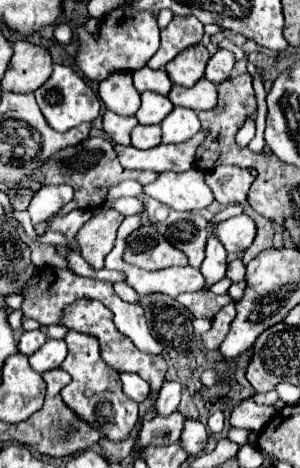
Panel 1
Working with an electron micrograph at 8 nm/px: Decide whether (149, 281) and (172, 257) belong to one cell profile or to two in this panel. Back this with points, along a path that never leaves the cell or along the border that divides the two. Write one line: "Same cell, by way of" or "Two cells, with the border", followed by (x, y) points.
Two cells, with the border (142, 226), (133, 230), (124, 239), (124, 252), (122, 255), (124, 263), (132, 264), (148, 271), (159, 271), (163, 268), (188, 265)

